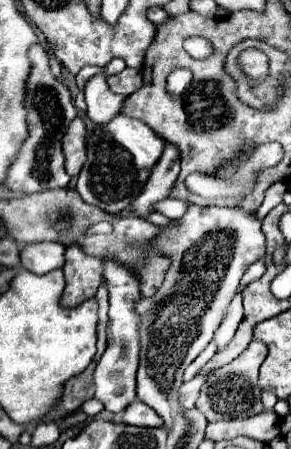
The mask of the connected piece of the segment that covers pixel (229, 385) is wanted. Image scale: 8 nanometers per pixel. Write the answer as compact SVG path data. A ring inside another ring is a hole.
M253 339L249 343L249 347L229 365L217 369L207 383L201 389L197 407L199 411L203 411L203 415L207 415L209 421L221 421L221 419L231 419L231 417L241 417L247 419L251 415L257 415L263 411L261 405L261 391L257 385L257 375L259 375L259 367L267 357L267 347L265 343Z

